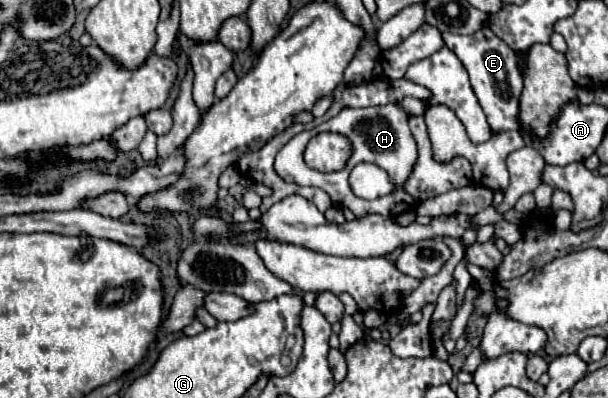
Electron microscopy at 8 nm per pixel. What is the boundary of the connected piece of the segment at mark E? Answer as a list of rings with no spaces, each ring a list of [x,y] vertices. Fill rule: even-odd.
[[[482,27],[474,35],[456,35],[456,33],[442,33],[444,43],[452,49],[462,65],[470,75],[472,89],[488,117],[492,131],[508,131],[518,129],[518,97],[522,91],[522,75],[518,69],[516,53],[492,33],[490,27]]]

